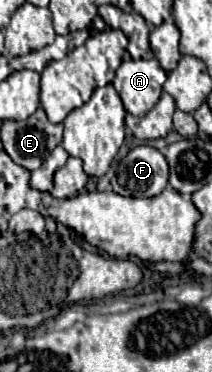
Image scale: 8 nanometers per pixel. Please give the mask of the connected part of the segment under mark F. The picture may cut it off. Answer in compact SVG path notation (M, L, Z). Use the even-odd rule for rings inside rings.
M148 145L134 147L116 169L114 191L126 197L154 197L168 185L166 157Z

